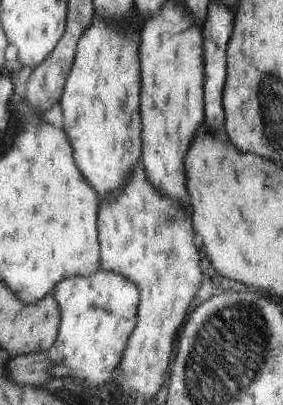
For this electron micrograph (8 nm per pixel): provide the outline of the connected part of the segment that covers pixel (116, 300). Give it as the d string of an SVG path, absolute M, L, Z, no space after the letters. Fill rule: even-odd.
M99 270L89 278L67 278L53 290L53 298L61 302L61 314L65 314L65 318L61 318L61 338L57 338L57 346L61 348L53 348L47 354L53 360L53 368L65 368L69 378L89 386L107 384L135 328L139 302L135 284L117 274Z

